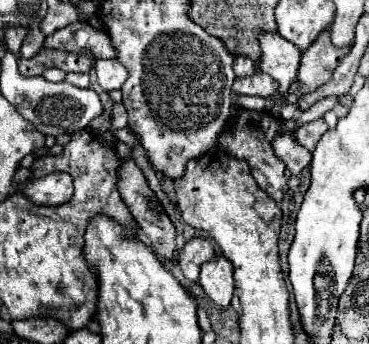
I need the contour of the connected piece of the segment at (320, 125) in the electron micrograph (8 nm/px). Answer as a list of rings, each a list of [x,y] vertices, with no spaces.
[[[317,119],[317,121],[311,121],[311,123],[305,123],[301,125],[297,131],[295,131],[295,139],[299,145],[303,145],[309,153],[313,153],[315,149],[315,143],[319,141],[319,137],[327,131],[327,125],[323,119]]]

